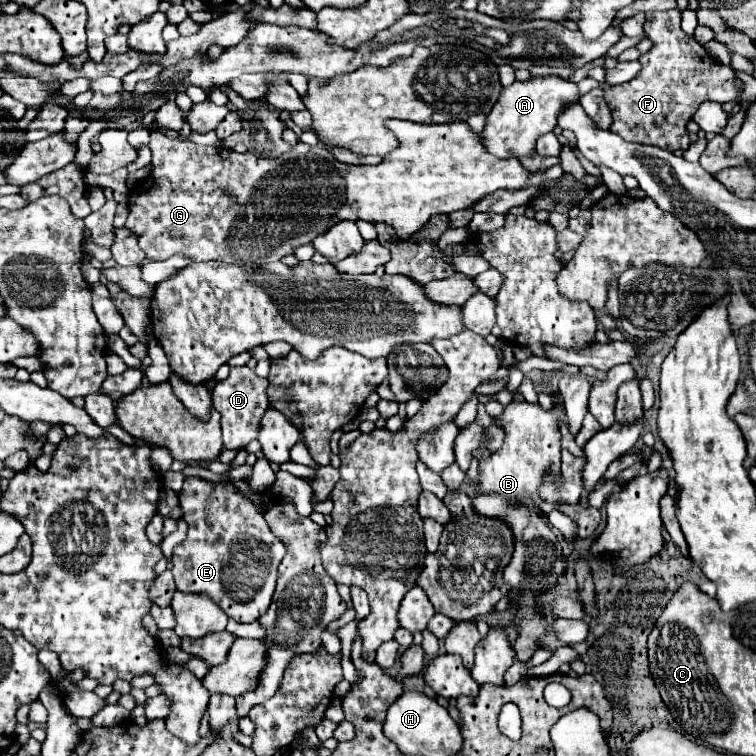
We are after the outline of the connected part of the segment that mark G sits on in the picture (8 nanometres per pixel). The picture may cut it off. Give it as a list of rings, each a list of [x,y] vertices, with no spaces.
[[[388,119],[385,126],[390,128],[396,138],[400,140],[398,150],[390,152],[378,166],[352,166],[352,164],[344,164],[334,160],[334,156],[326,150],[326,148],[310,148],[308,150],[308,160],[306,158],[258,158],[250,152],[246,154],[238,154],[230,148],[224,146],[198,146],[194,142],[180,142],[180,140],[172,140],[168,138],[164,132],[154,132],[150,130],[150,150],[152,150],[152,172],[148,176],[148,182],[138,182],[138,186],[134,186],[130,190],[128,196],[128,208],[130,208],[130,216],[126,220],[126,226],[138,234],[140,238],[140,246],[146,252],[148,258],[154,260],[166,260],[178,252],[190,256],[196,262],[204,262],[204,260],[220,260],[226,264],[242,264],[242,262],[250,262],[250,264],[266,264],[270,260],[280,260],[286,254],[292,254],[292,250],[304,242],[312,242],[318,234],[326,232],[330,226],[334,226],[338,220],[366,220],[366,222],[386,222],[390,226],[396,228],[398,238],[408,240],[414,232],[420,230],[420,226],[424,226],[428,222],[430,216],[434,214],[450,214],[456,210],[464,210],[468,206],[472,206],[474,202],[478,202],[480,198],[496,192],[496,190],[522,190],[528,186],[528,178],[530,172],[522,168],[518,158],[496,158],[494,154],[490,154],[484,146],[484,140],[478,132],[474,132],[468,122],[448,122],[448,124],[416,124],[416,122]]]

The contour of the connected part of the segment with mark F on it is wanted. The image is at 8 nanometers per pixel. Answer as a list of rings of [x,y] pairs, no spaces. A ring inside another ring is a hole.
[[[676,8],[666,12],[648,12],[644,30],[646,30],[646,38],[652,42],[652,48],[644,56],[640,56],[640,62],[642,62],[640,74],[626,84],[606,88],[604,100],[612,108],[612,116],[614,116],[610,130],[622,136],[626,142],[646,142],[670,152],[676,152],[680,148],[686,150],[690,146],[686,124],[692,118],[694,110],[706,100],[714,100],[722,104],[736,100],[744,92],[744,82],[738,78],[738,70],[734,70],[732,64],[726,66],[712,60],[710,54],[704,50],[704,46],[696,42],[696,38],[682,32],[680,12]]]

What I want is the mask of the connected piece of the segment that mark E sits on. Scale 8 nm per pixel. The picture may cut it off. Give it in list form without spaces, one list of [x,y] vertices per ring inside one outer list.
[[[188,476],[180,492],[180,506],[188,522],[188,536],[174,548],[172,574],[180,592],[210,596],[230,618],[238,622],[258,620],[270,606],[278,564],[286,546],[270,530],[258,506],[244,498],[232,482],[208,482]]]

